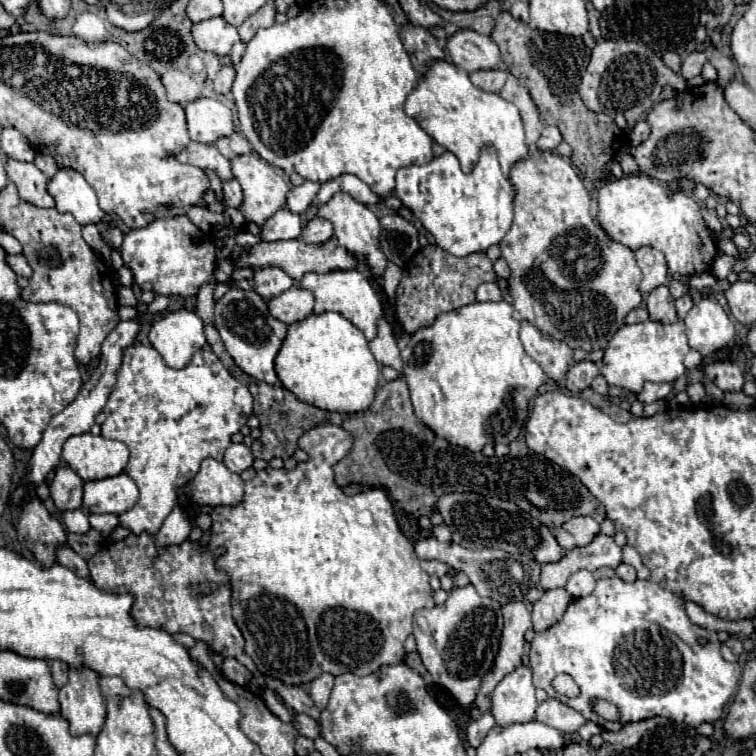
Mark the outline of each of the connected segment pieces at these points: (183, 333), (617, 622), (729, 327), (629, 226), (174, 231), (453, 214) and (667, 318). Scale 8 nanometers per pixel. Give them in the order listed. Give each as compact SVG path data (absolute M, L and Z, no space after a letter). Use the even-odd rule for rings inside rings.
M175 309L153 321L149 341L169 367L181 369L205 345L205 327L193 309Z
M619 577L613 579L599 579L595 591L587 597L575 599L569 603L561 621L553 627L535 633L531 641L531 669L533 669L533 683L547 691L549 697L555 697L575 711L579 711L585 719L599 723L603 729L619 731L623 725L631 721L643 721L651 717L667 717L679 723L687 723L691 727L699 727L701 723L717 723L725 711L725 705L733 697L739 687L741 667L737 663L727 663L721 657L721 641L715 631L693 625L685 613L685 603L661 589L653 581L633 581L627 583ZM705 635L711 647L699 647L697 637ZM561 673L567 673L575 679L581 693L577 697L565 697L553 691L553 679ZM597 699L605 699L617 705L621 719L619 721L605 721L593 709Z
M703 297L697 301L683 323L687 329L689 347L697 349L701 355L709 355L725 347L735 337L733 321L713 297Z
M629 175L623 179L609 181L605 187L601 187L597 201L599 201L597 221L605 229L605 233L613 241L633 251L637 251L639 247L659 249L667 259L671 275L703 273L713 263L717 245L711 239L711 233L699 215L699 203L693 197L681 191L669 197L665 195L663 187L657 185L651 177Z
M187 215L157 217L147 227L127 231L121 245L121 257L125 261L125 267L133 271L135 283L143 291L183 299L197 297L203 285L215 281L215 253L215 239L203 233Z
M487 145L481 149L481 157L477 165L473 167L471 173L463 173L459 159L445 151L439 157L433 157L425 165L409 165L397 171L397 185L395 185L395 195L401 199L401 203L413 211L413 215L423 223L423 227L435 237L437 245L457 257L465 257L471 253L487 251L491 245L499 243L507 231L511 229L513 223L513 193L511 185L505 179L499 161L497 161L497 151L495 147Z
M661 285L661 287L653 289L653 293L649 293L647 311L649 311L651 321L657 321L657 323L671 325L671 323L679 321L677 309L675 309L675 299L671 297L671 293L665 285Z

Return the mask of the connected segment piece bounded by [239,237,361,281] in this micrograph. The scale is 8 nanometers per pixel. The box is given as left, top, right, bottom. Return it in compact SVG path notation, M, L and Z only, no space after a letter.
M331 237L329 241L321 243L321 245L307 245L301 239L293 239L293 241L275 241L275 243L267 243L261 241L257 243L249 253L241 255L239 259L241 267L251 265L253 269L259 267L269 267L269 265L277 265L279 269L285 269L285 273L289 273L289 277L293 277L295 281L301 281L305 273L331 273L331 271L347 271L347 269L355 269L361 259L357 259L355 255L351 255L345 247L339 245L337 237Z

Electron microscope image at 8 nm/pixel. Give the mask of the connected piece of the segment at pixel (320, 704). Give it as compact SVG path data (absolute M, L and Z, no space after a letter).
M321 673L321 677L311 681L309 695L311 695L311 699L313 699L313 703L317 705L319 711L323 711L327 701L329 701L329 695L331 695L331 689L333 689L333 681L335 681L335 677L331 673Z

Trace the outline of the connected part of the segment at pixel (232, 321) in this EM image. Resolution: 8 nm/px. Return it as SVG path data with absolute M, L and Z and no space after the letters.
M231 289L229 293L225 293L223 299L215 305L215 329L219 331L227 353L233 357L239 369L269 385L279 383L273 369L273 361L285 339L287 325L269 315L267 301L259 293L255 293L253 289Z

